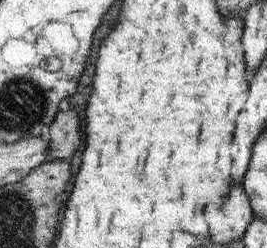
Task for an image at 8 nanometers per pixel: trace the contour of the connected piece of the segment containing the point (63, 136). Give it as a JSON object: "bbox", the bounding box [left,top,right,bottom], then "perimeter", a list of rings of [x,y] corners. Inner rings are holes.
{"bbox":[47,109,81,163],"perimeter":[[[69,109],[55,115],[53,125],[49,125],[47,137],[49,137],[49,153],[47,163],[55,159],[71,159],[71,155],[77,151],[81,137],[79,137],[79,113]]]}

